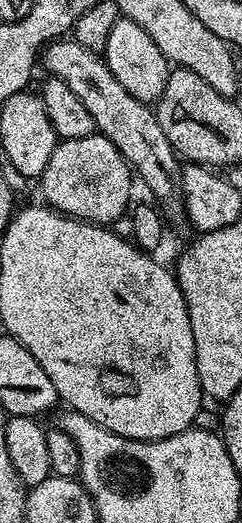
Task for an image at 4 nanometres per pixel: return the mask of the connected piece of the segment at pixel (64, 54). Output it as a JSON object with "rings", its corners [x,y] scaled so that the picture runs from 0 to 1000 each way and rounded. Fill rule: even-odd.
{"rings":[[[293,71],[223,75],[198,84],[178,98],[178,128],[182,120],[215,149],[277,155],[277,163],[306,172],[310,185],[326,185],[326,193],[343,193],[355,203],[360,216],[376,216],[401,250],[475,275],[500,298],[533,310],[562,340],[579,348],[587,342],[603,361],[636,373],[628,379],[698,388],[674,396],[694,432],[769,432],[764,390],[736,384],[756,319],[707,270],[690,270],[690,254],[674,254],[674,239],[657,239],[645,210],[620,199],[541,185],[541,178],[525,178],[525,170],[475,155],[475,140],[459,140],[430,111],[376,94],[343,94],[343,86]],[[727,380],[731,388],[715,388]]]}

